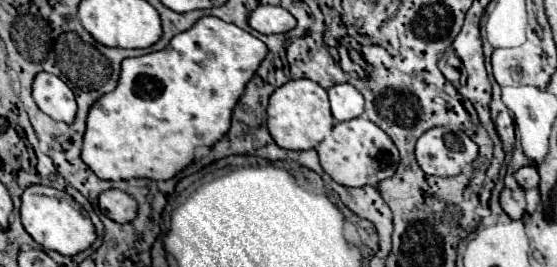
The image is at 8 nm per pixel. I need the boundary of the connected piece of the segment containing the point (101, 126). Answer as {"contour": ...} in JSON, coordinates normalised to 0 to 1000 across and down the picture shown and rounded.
{"contour":[[[361,64],[346,109],[311,139],[311,154],[293,191],[224,221],[217,236],[210,333],[181,363],[181,378],[174,378],[174,393],[167,393],[160,416],[145,596],[174,663],[192,678],[300,678],[314,663],[346,610],[350,551],[382,551],[411,491],[418,401],[433,371],[440,318],[458,281],[476,206],[479,169],[451,124],[390,64]]]}

